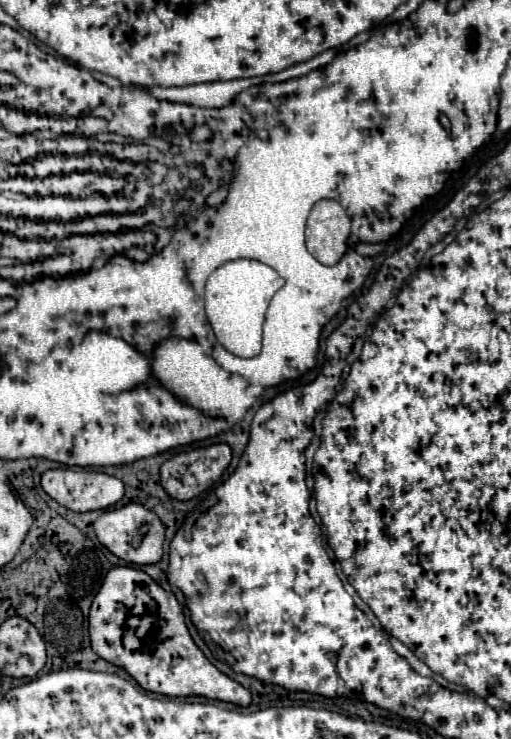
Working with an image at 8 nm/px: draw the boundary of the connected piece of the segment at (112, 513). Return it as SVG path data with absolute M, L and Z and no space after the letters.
M129 503L119 509L107 509L103 511L97 521L93 523L97 539L119 559L133 563L133 565L151 565L157 563L163 555L163 539L165 539L165 527L159 521L159 517L145 509L139 503Z

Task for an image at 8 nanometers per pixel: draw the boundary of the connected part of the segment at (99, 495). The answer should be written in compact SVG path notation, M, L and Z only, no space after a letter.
M51 469L51 471L45 471L41 475L41 487L59 505L63 505L71 511L79 511L79 513L107 509L107 507L115 505L117 501L121 501L123 495L125 495L125 485L123 485L121 479L105 475L105 473L81 471L81 469Z

